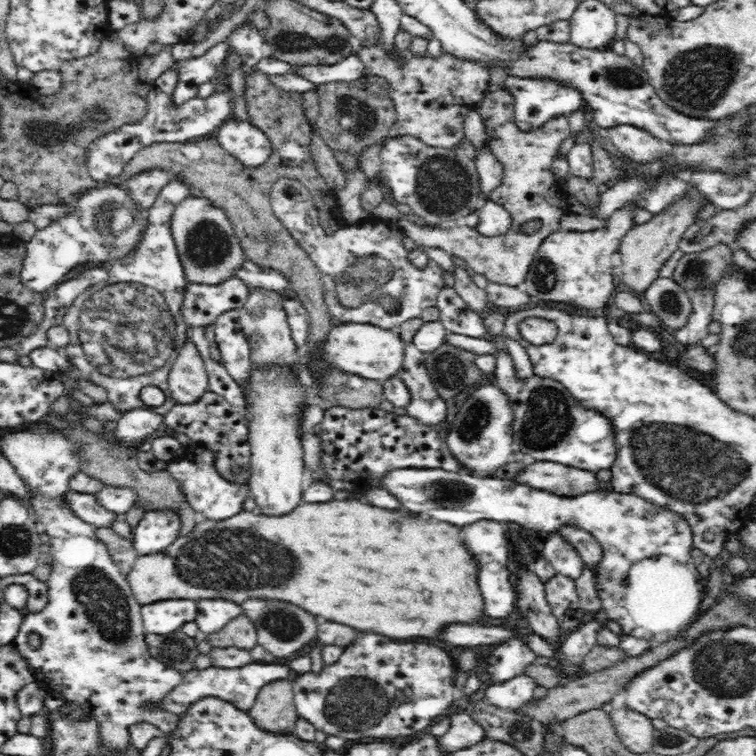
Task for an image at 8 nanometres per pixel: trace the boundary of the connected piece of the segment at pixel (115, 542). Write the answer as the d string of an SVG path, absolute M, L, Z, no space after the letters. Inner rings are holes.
M112 527L95 528L97 538L108 548L112 561L121 569L122 573L128 574L133 564L139 558L133 542L125 540L118 535Z

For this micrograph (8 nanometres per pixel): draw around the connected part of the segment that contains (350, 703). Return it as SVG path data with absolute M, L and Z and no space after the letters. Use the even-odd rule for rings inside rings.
M372 633L370 638L356 638L343 648L340 658L322 667L319 673L299 673L293 681L294 702L299 718L304 717L317 730L347 740L360 738L396 738L410 736L430 728L434 720L446 714L454 702L454 664L442 647L424 642L390 640Z

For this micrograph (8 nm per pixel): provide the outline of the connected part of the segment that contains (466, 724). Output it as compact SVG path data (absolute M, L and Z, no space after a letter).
M454 713L448 732L438 738L438 750L442 755L452 755L456 751L468 749L486 738L486 731L474 717L466 713Z

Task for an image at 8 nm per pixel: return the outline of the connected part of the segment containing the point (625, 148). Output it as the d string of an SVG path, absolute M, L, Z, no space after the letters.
M620 124L606 128L603 134L612 142L622 156L632 162L647 163L662 158L662 140L650 135L641 128Z

